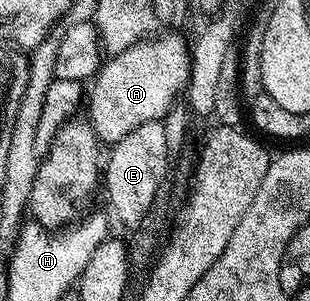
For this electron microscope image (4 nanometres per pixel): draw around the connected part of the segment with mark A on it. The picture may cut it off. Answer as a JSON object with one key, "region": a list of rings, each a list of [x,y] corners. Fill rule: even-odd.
{"region":[[[176,30],[139,40],[130,50],[105,59],[91,81],[92,89],[86,92],[86,119],[96,131],[97,141],[111,146],[146,122],[163,121],[173,111],[176,95],[187,89],[191,65],[189,41],[184,41]]]}

